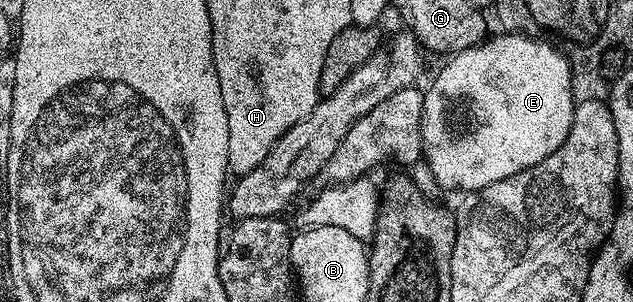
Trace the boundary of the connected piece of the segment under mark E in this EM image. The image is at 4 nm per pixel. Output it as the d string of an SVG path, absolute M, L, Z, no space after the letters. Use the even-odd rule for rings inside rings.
M513 32L499 35L499 38L491 37L459 54L449 55L438 75L431 80L430 87L425 87L424 163L431 176L446 190L469 192L488 188L488 184L496 184L496 180L508 180L508 176L516 176L516 172L524 172L552 156L552 152L564 144L572 128L575 79L566 55L540 38Z

